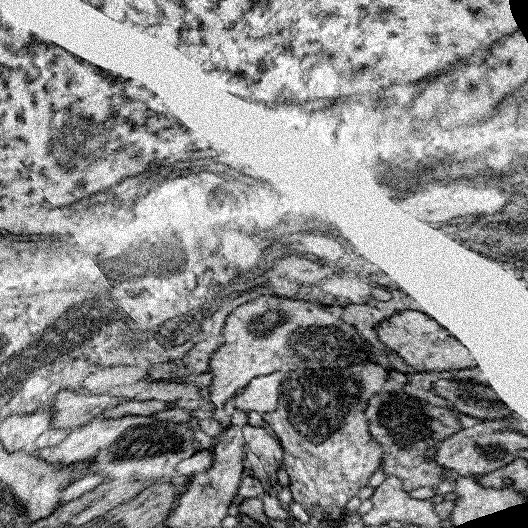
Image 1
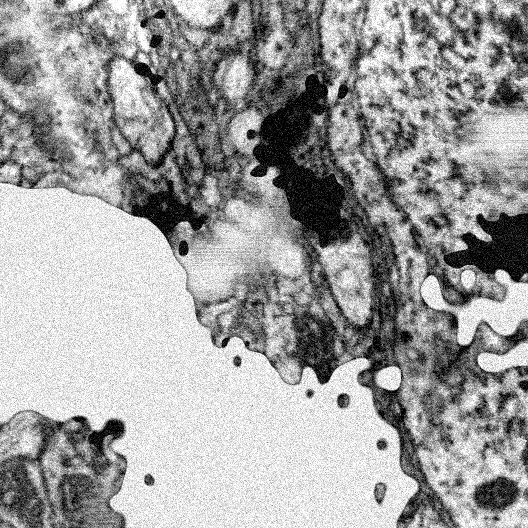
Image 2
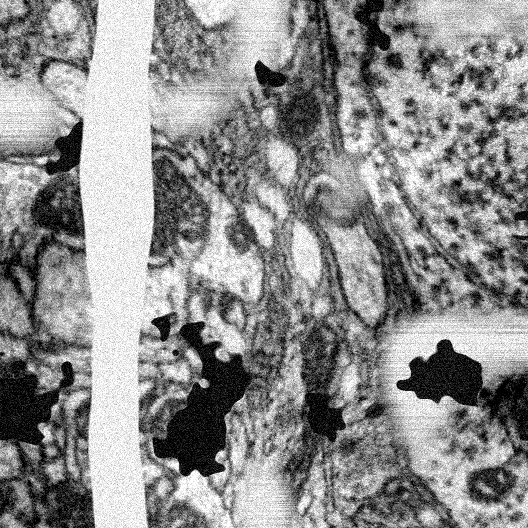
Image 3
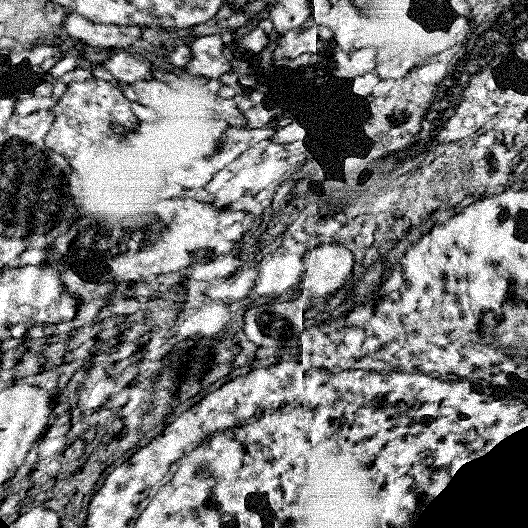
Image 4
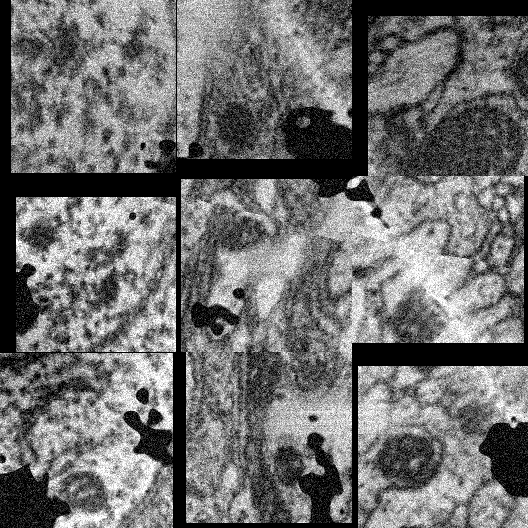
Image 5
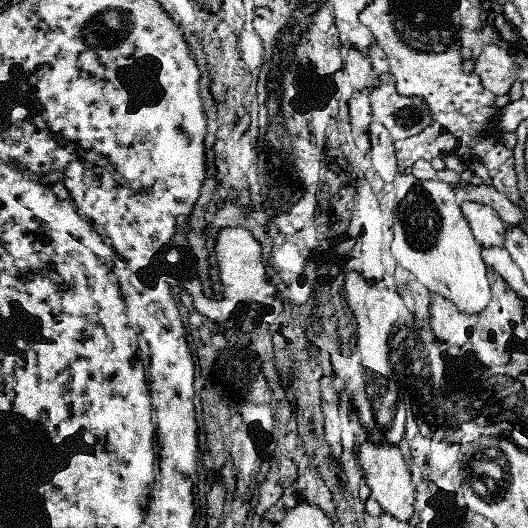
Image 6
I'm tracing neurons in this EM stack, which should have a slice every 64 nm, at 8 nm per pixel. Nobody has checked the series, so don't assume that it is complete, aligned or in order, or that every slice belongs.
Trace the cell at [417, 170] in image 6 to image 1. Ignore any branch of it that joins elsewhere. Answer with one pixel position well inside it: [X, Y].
[209, 427]

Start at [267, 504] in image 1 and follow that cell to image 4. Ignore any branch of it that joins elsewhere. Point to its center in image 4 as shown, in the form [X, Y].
[128, 67]

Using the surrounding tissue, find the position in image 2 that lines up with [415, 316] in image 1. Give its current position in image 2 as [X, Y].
[172, 128]

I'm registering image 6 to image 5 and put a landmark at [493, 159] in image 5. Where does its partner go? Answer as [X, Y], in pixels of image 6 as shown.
[500, 395]

